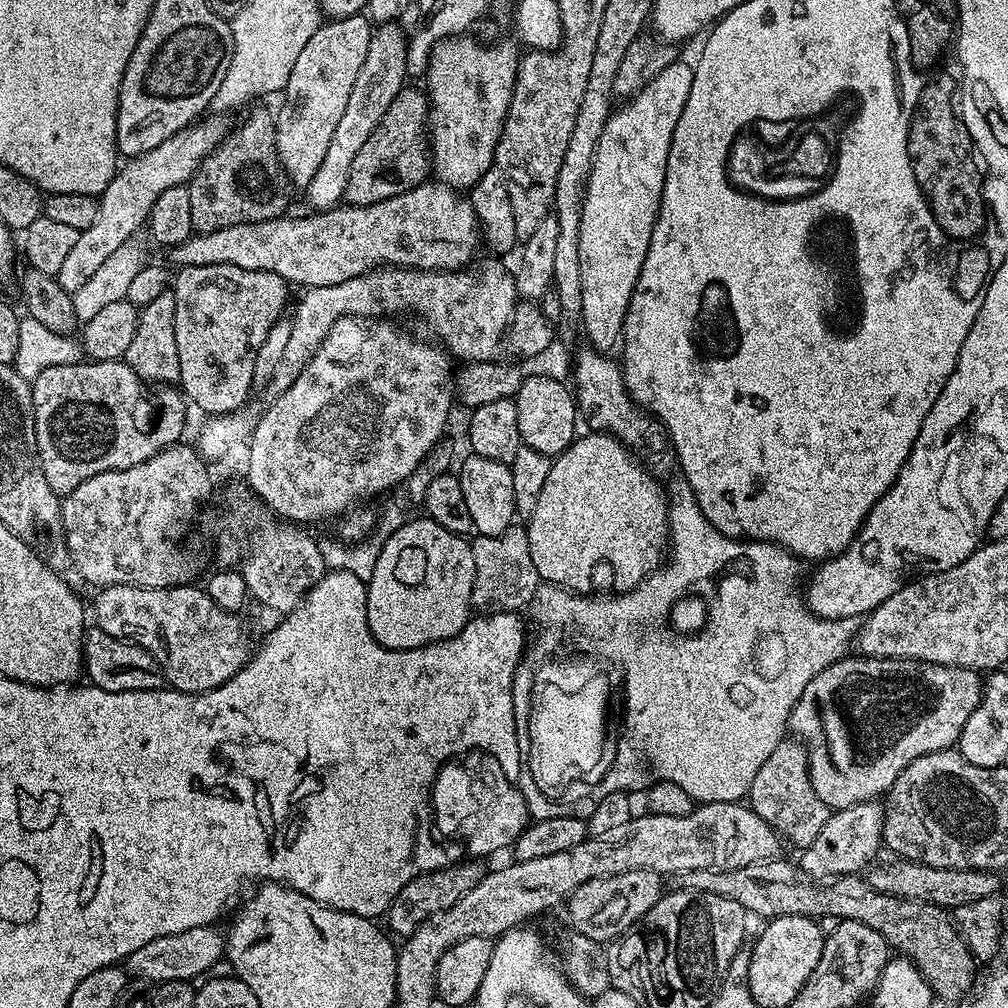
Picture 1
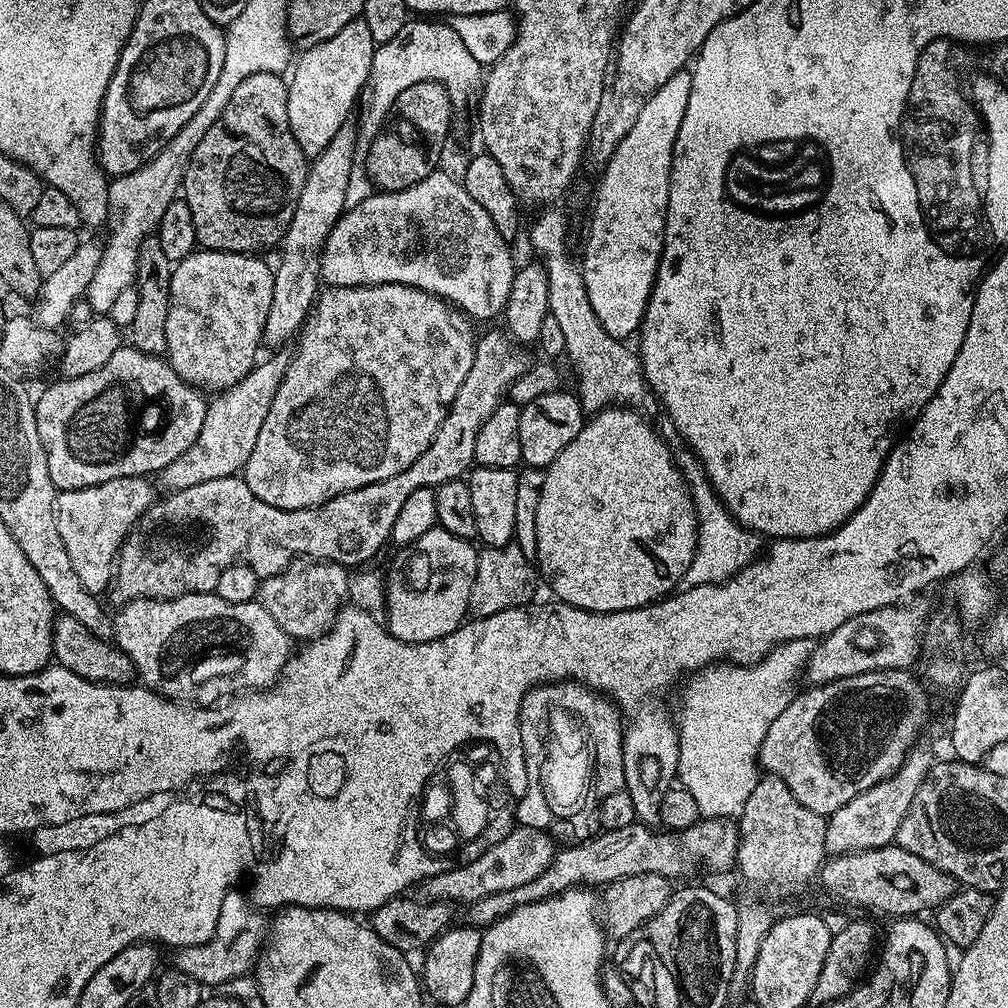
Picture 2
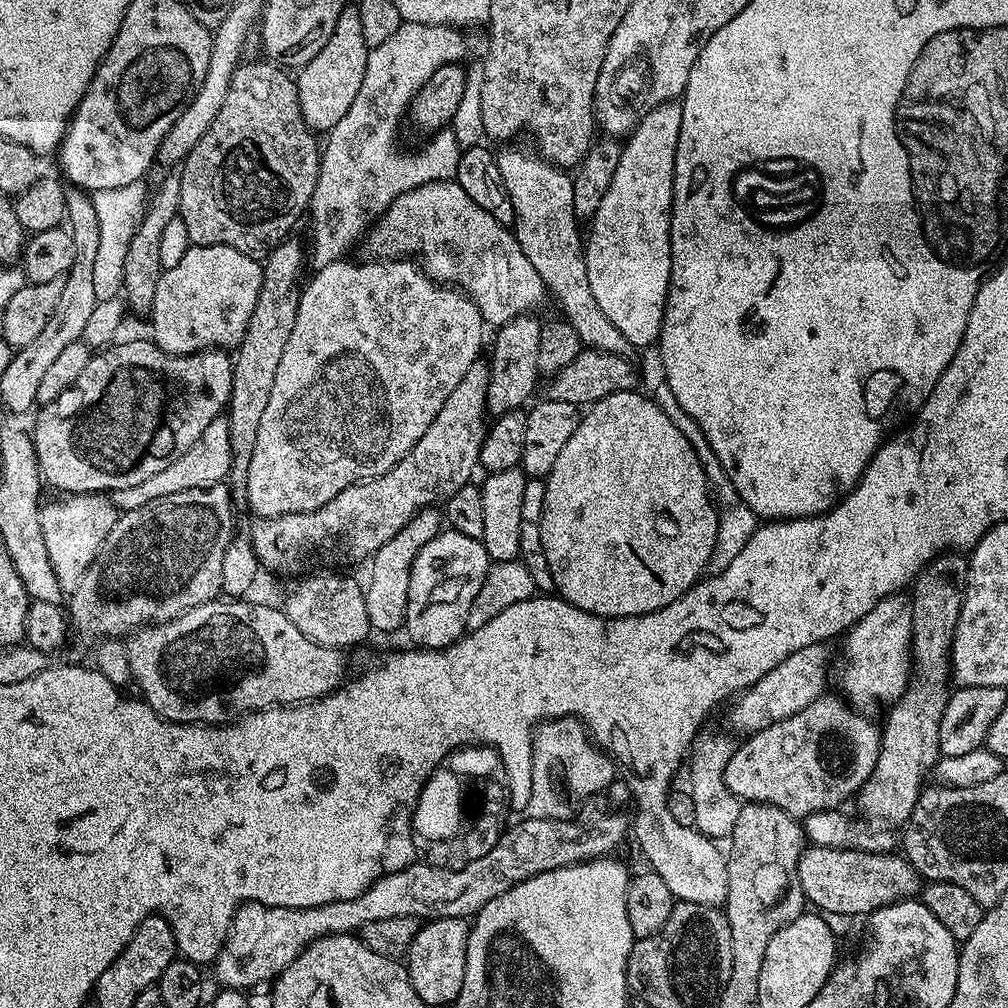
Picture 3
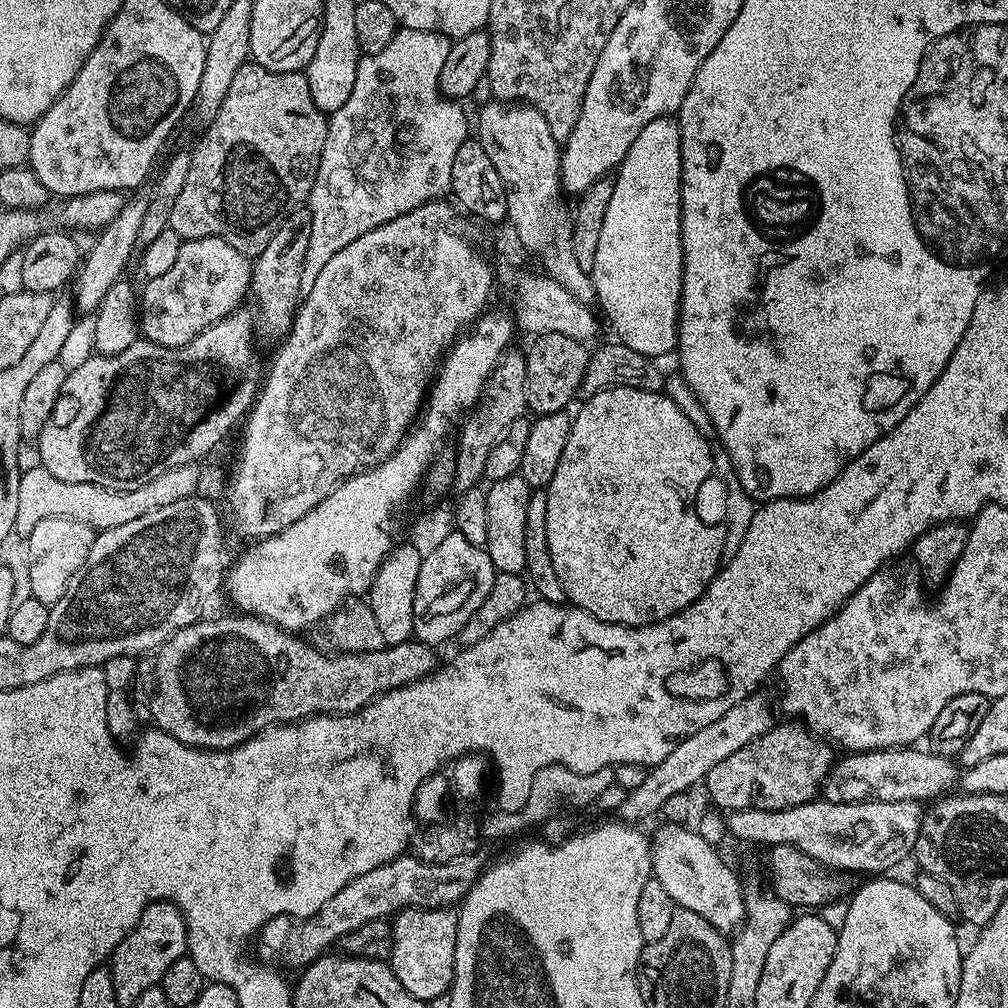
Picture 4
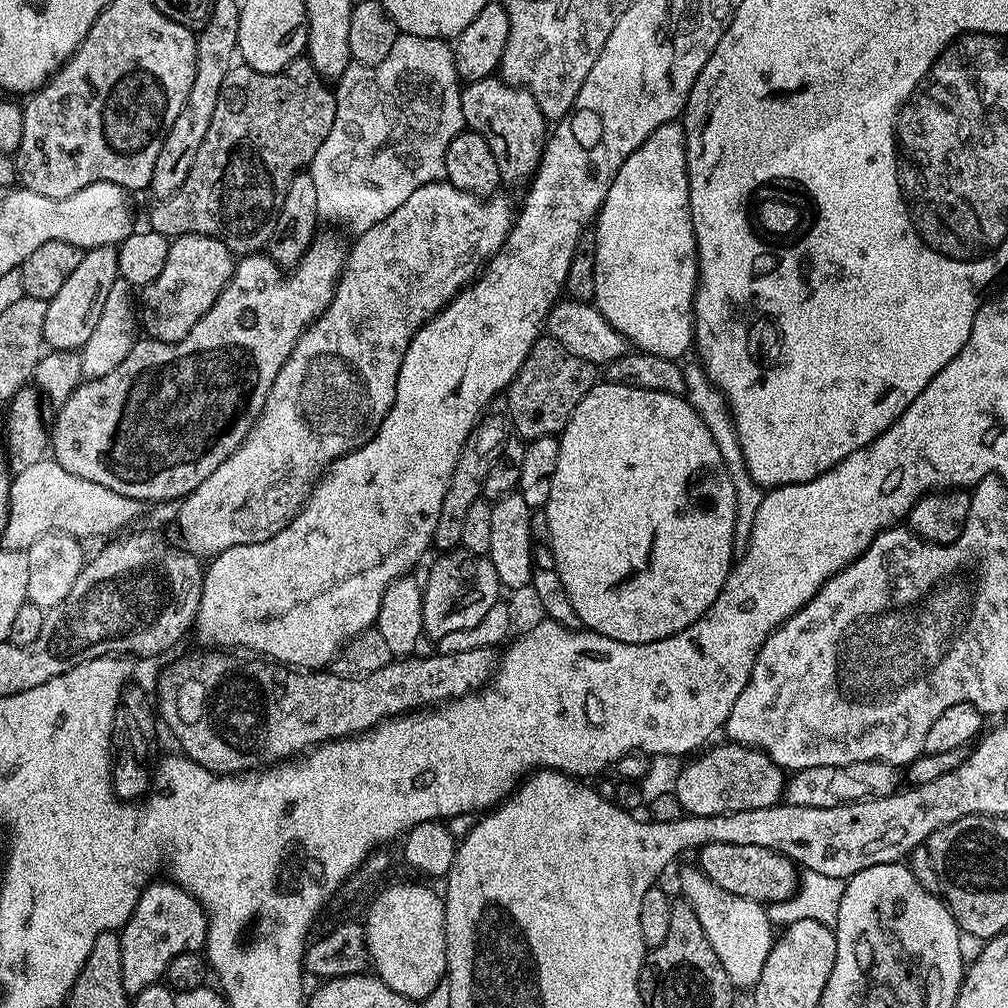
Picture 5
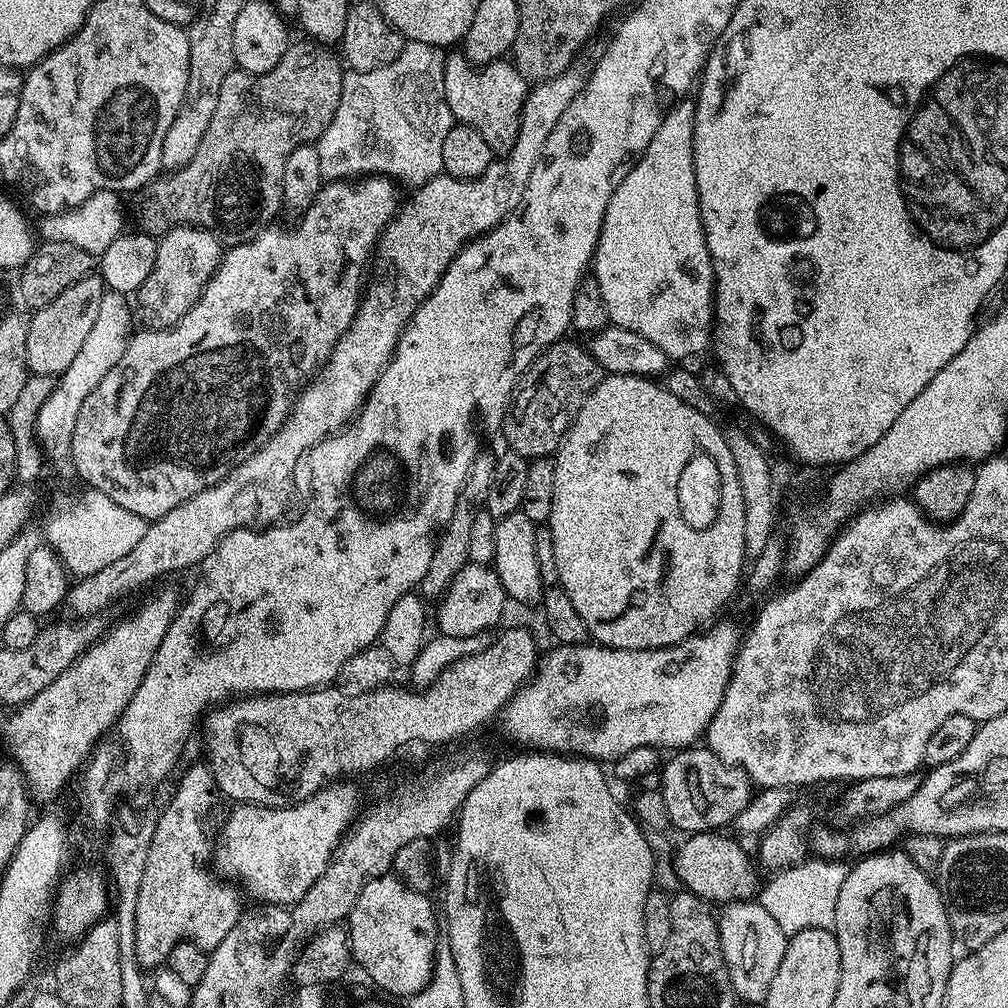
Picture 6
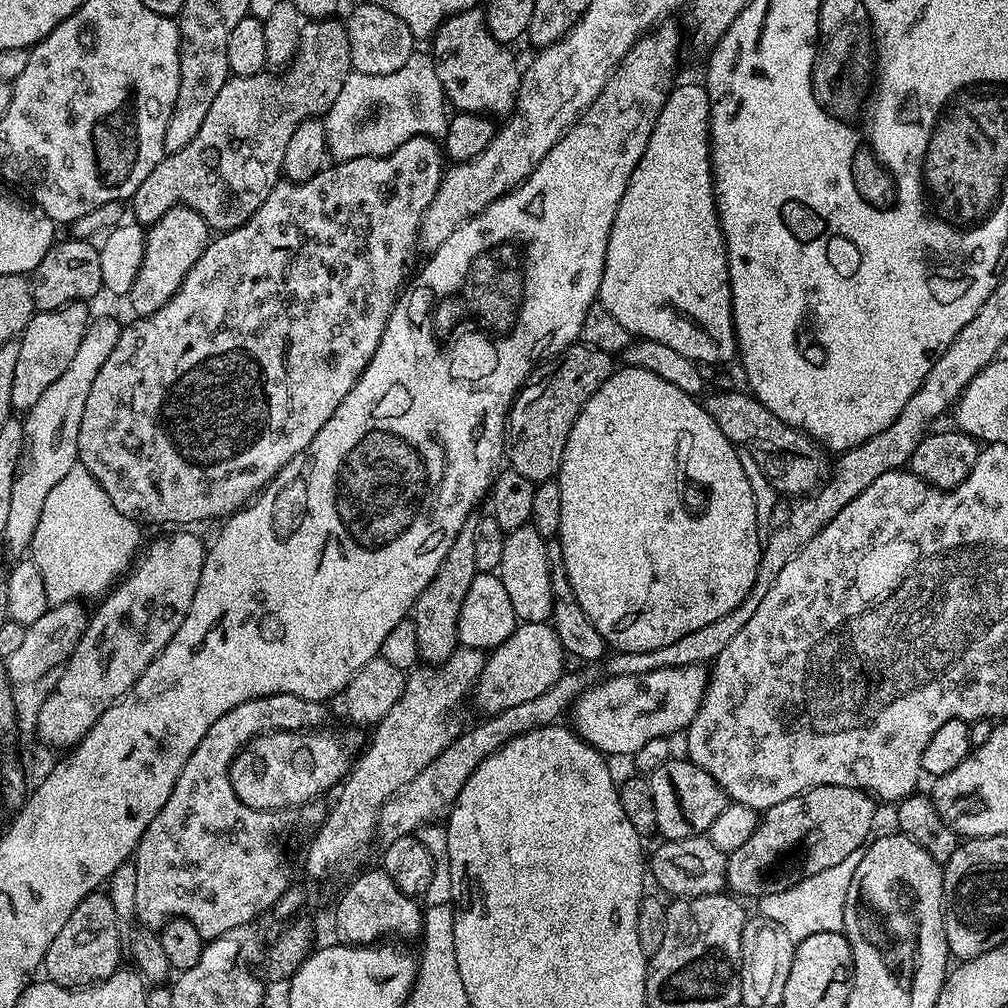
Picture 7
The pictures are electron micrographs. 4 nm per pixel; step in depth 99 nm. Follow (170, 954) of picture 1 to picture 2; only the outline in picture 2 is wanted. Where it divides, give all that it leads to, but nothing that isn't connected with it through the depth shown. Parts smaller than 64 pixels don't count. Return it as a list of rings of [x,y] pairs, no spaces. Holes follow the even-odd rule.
[[[230,890],[226,894],[220,909],[220,927],[214,935],[201,944],[186,944],[175,949],[174,967],[182,970],[182,974],[190,974],[199,984],[228,984],[239,976],[253,971],[256,961],[266,943],[266,920],[258,909],[240,893],[240,890]]]

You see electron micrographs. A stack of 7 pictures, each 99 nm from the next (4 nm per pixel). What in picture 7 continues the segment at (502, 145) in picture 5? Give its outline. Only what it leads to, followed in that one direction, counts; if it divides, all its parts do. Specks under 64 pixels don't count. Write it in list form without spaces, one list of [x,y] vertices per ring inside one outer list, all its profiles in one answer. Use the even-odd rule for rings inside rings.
[[[479,7],[442,21],[435,36],[431,37],[431,44],[430,55],[434,70],[438,70],[438,82],[442,82],[447,103],[456,112],[478,112],[493,118],[511,116],[516,108],[522,68],[512,57],[513,49],[492,37]]]

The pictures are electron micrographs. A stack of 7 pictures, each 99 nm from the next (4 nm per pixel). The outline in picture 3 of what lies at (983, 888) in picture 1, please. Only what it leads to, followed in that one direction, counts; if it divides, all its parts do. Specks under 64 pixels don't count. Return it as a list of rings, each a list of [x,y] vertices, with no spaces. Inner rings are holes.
[[[808,846],[800,856],[796,877],[805,901],[813,909],[821,913],[846,914],[850,918],[864,918],[887,904],[913,899],[922,888],[922,877],[915,866],[895,851],[858,852]]]

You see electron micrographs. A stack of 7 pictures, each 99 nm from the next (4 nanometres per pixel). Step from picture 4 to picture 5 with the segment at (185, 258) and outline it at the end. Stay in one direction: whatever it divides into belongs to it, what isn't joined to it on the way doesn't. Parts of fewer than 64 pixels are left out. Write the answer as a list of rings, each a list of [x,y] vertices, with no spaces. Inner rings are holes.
[[[202,234],[175,237],[169,243],[162,274],[142,288],[138,296],[138,320],[149,337],[167,344],[178,342],[194,330],[198,318],[214,306],[218,294],[228,285],[234,267],[234,254],[218,238]]]

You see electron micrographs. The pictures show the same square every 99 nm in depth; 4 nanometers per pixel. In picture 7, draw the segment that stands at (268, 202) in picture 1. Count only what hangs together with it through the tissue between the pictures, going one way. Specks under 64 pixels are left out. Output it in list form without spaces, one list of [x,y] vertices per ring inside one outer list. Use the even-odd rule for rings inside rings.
[[[312,18],[302,26],[302,38],[294,58],[283,70],[273,74],[265,70],[253,76],[229,75],[226,86],[218,90],[218,98],[210,106],[202,130],[194,134],[194,142],[182,150],[164,155],[146,174],[146,182],[134,190],[130,197],[131,219],[141,226],[150,226],[166,214],[166,210],[181,206],[194,210],[207,222],[209,229],[217,233],[229,232],[242,226],[266,202],[270,190],[281,179],[282,158],[294,130],[302,122],[323,117],[334,106],[334,98],[342,91],[346,78],[354,71],[350,62],[350,38],[348,29],[336,18]]]

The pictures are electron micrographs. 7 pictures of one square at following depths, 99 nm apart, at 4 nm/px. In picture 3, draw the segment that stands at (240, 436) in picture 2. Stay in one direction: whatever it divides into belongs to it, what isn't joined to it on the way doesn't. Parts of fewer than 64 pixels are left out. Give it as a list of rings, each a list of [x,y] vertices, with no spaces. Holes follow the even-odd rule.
[[[221,418],[210,422],[206,430],[202,430],[202,438],[182,454],[182,458],[174,458],[166,470],[146,478],[146,482],[138,482],[138,486],[119,488],[114,494],[114,503],[121,513],[138,510],[146,506],[146,502],[154,502],[166,494],[178,494],[182,490],[198,490],[209,488],[215,484],[227,481],[228,471],[232,465],[232,447],[228,433],[227,419]]]

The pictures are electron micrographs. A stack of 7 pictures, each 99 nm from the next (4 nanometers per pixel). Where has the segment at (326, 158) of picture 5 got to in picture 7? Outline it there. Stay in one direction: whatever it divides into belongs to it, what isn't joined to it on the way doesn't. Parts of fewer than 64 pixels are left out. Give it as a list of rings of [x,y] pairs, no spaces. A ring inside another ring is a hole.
[[[413,51],[412,56],[406,58],[404,65],[394,70],[394,74],[362,74],[354,70],[346,78],[338,98],[334,98],[334,106],[330,106],[330,110],[322,117],[328,139],[328,154],[333,161],[343,162],[363,156],[388,156],[398,150],[402,142],[415,136],[442,138],[446,134],[450,112],[446,107],[442,82],[438,82],[438,70],[434,70],[431,55],[427,51],[420,51]],[[371,112],[376,117],[368,120]]]

